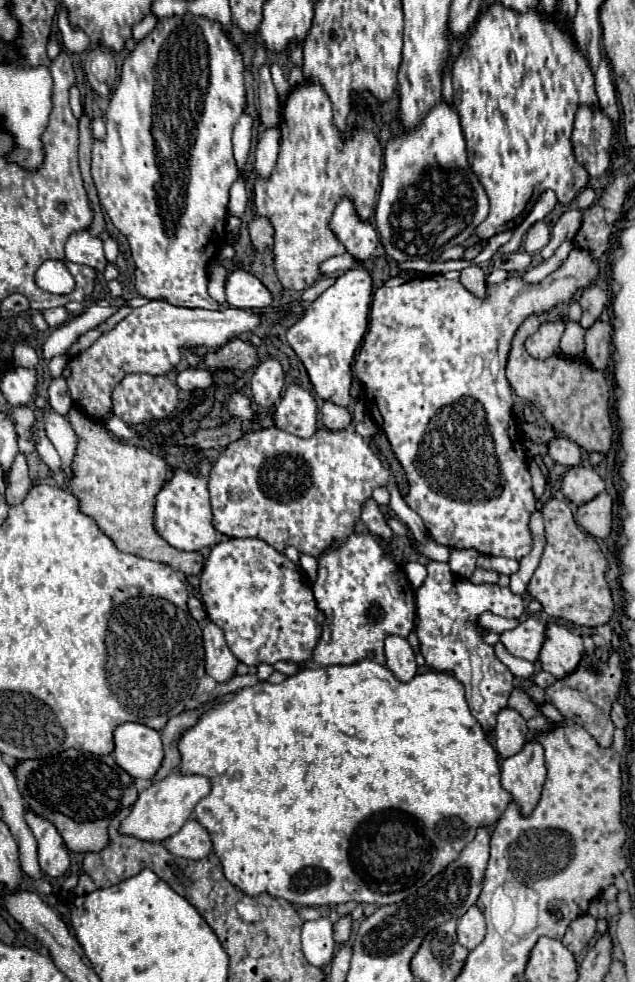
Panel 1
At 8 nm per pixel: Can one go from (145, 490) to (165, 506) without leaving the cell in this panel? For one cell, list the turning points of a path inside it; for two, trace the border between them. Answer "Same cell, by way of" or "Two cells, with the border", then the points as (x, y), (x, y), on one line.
Two cells, with the border (175, 467), (173, 478), (164, 485), (164, 488), (156, 497), (154, 517), (157, 532), (176, 549), (189, 552), (204, 551)

